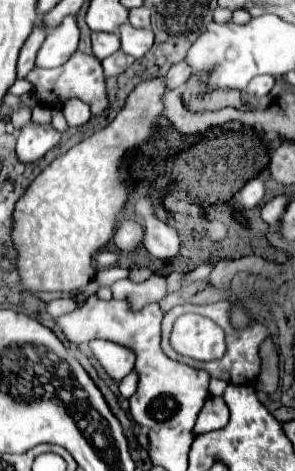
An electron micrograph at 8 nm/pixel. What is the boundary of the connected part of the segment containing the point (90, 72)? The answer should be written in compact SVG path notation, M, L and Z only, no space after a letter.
M80 50L72 54L72 58L58 66L58 68L38 68L34 66L30 70L30 74L24 78L28 80L32 86L34 86L34 96L38 98L38 104L42 106L48 106L48 108L64 108L68 100L72 98L78 98L82 102L88 102L90 108L92 108L92 114L98 116L102 114L104 110L108 110L110 102L108 102L108 94L106 94L106 80L102 76L102 66L100 62L94 58L94 56L88 56L88 54L82 54Z

